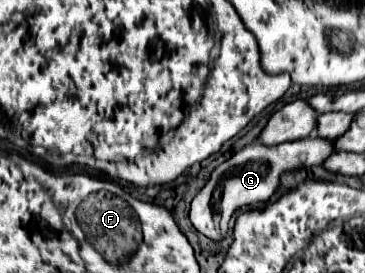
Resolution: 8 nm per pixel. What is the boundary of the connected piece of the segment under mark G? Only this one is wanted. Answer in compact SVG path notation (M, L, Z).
M309 135L309 139L279 143L273 147L265 147L263 143L251 143L221 163L213 173L205 187L197 193L191 203L189 219L193 227L209 239L219 241L229 227L233 213L241 205L257 205L267 201L275 189L279 187L279 175L283 171L293 171L299 167L311 167L323 163L331 153L335 153L331 139L321 139L317 135Z

